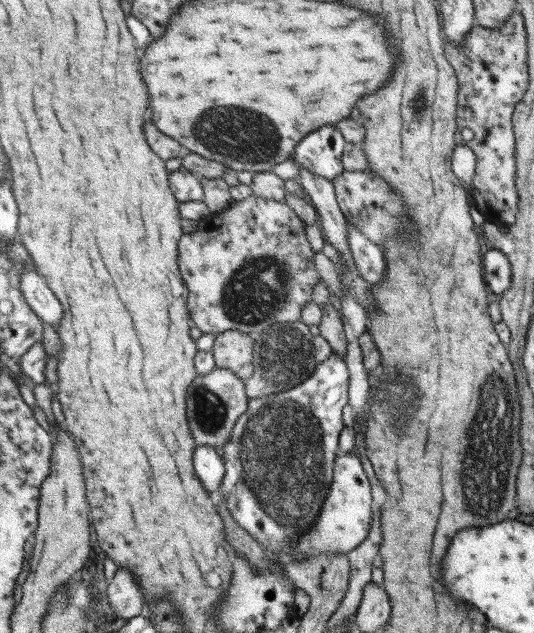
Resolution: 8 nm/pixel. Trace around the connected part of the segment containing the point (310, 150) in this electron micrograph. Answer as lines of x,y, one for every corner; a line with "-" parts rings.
331,123
304,137
294,156
309,171
334,181
344,171
343,150
347,145
341,129

